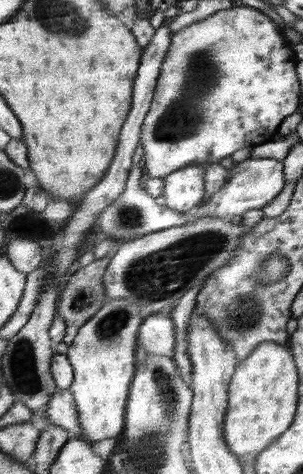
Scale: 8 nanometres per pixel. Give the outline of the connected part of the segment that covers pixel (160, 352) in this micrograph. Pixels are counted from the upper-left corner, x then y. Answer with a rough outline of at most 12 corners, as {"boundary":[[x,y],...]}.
{"boundary":[[171,314],[142,322],[138,341],[146,354],[169,358],[177,346]]}

